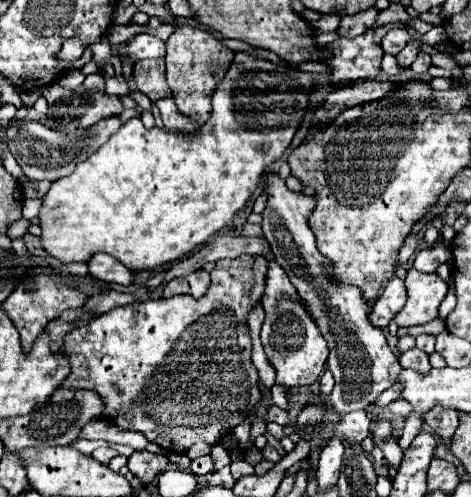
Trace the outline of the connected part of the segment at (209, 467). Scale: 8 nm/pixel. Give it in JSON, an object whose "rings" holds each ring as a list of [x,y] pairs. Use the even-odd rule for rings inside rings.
{"rings":[[[203,455],[203,457],[197,457],[197,459],[191,461],[191,471],[193,471],[195,475],[209,473],[209,471],[213,471],[213,467],[215,467],[215,461],[213,461],[211,455]]]}

